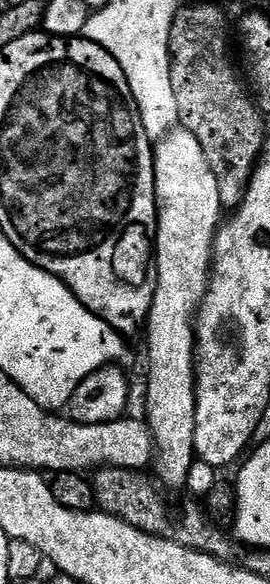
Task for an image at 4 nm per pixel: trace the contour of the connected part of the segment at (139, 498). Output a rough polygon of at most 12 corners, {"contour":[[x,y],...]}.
{"contour":[[100,468],[96,508],[153,537],[232,562],[238,546],[200,504],[173,525],[148,472]]}

